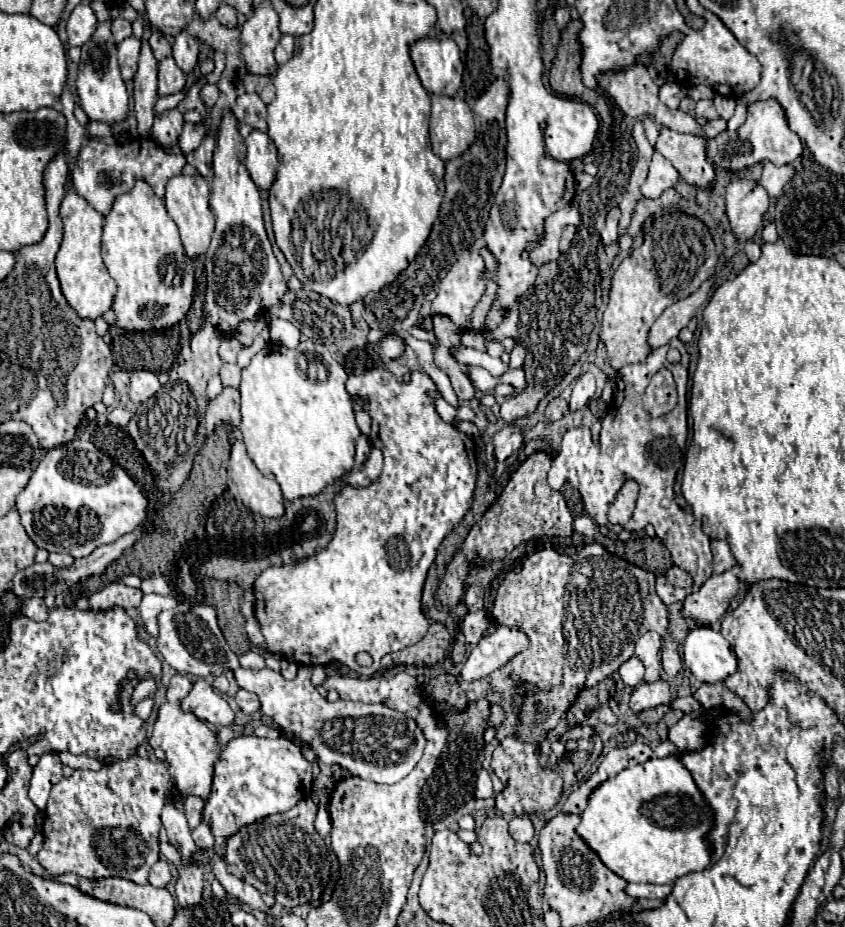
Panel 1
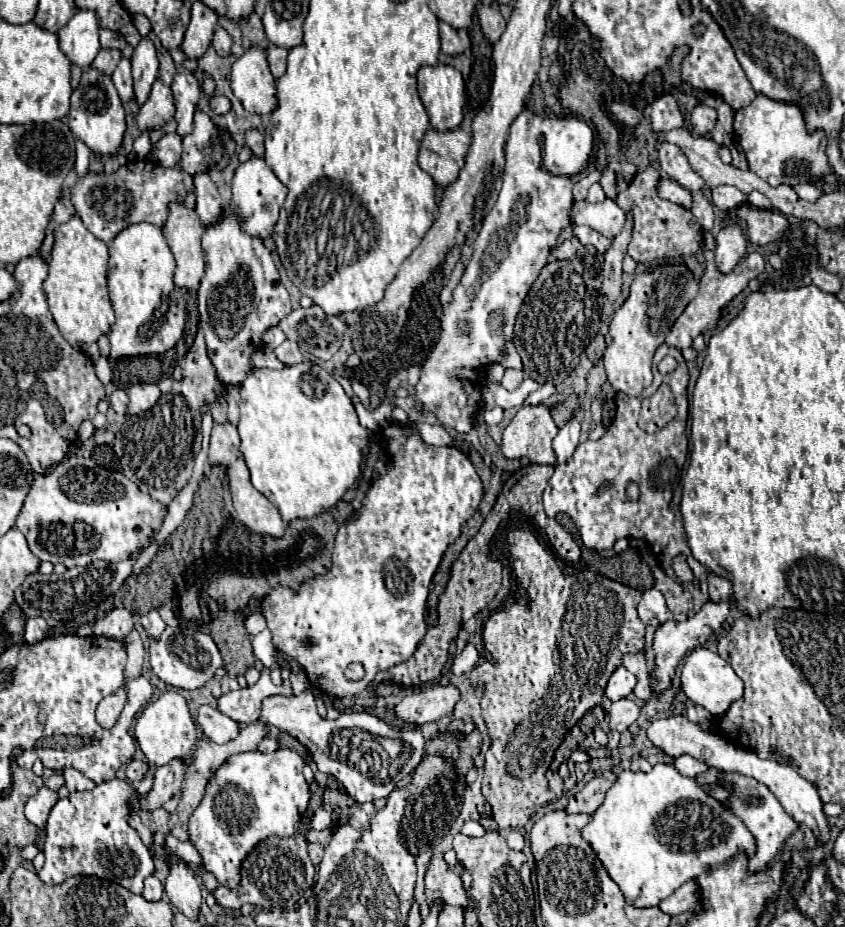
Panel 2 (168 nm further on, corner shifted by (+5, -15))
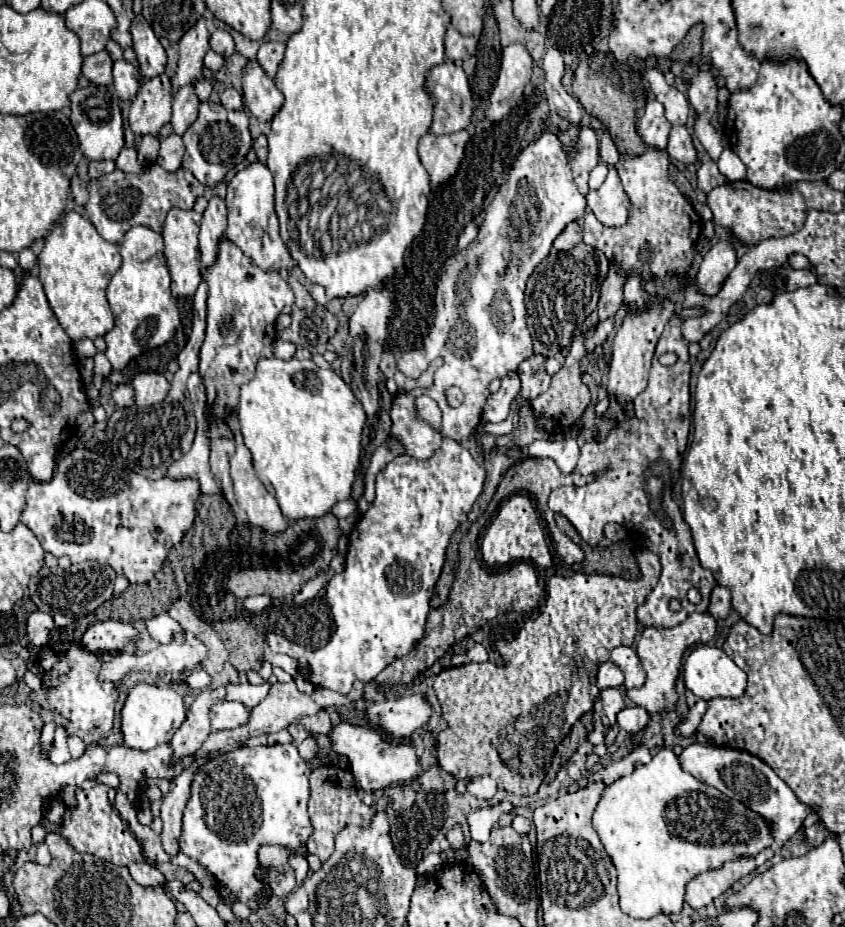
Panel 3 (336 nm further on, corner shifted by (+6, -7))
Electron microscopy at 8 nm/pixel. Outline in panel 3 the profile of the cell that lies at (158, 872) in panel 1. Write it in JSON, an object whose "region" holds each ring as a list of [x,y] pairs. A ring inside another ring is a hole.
{"region":[[[134,862],[134,864],[128,864],[128,870],[130,870],[130,876],[142,886],[164,886],[166,884],[164,874],[154,864]]]}

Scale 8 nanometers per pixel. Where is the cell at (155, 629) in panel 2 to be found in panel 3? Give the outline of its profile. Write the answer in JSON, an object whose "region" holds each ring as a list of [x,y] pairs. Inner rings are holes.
{"region":[[[160,614],[156,618],[150,618],[146,620],[146,626],[148,626],[148,632],[154,640],[158,640],[160,644],[170,644],[180,632],[180,624],[176,620],[172,620],[168,614]]]}

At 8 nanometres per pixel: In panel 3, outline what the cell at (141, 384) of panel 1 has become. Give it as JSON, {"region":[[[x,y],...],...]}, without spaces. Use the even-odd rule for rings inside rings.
{"region":[[[140,372],[132,380],[134,392],[136,392],[136,404],[138,406],[152,406],[166,398],[170,390],[170,382],[158,374],[158,372]]]}

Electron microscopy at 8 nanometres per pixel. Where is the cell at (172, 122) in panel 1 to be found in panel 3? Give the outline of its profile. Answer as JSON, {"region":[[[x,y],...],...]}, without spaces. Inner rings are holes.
{"region":[[[170,134],[166,140],[160,144],[160,154],[156,164],[162,166],[168,172],[176,172],[182,166],[182,156],[184,156],[184,144],[178,134]]]}

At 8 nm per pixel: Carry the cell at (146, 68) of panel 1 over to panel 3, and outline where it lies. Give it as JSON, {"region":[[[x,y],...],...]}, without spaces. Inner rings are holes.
{"region":[[[142,14],[132,18],[130,32],[134,38],[134,50],[138,54],[138,62],[140,62],[144,80],[162,74],[166,68],[166,52]]]}

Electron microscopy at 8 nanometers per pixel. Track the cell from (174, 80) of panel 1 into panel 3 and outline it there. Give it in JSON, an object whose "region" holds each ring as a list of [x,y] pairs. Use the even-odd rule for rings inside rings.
{"region":[[[158,74],[146,82],[142,82],[136,102],[132,100],[130,110],[130,128],[136,136],[152,134],[170,120],[170,104],[172,104],[172,86],[166,74]]]}

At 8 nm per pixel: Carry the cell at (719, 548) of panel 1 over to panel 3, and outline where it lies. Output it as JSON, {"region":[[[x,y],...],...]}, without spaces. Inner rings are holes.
{"region":[[[716,586],[712,590],[712,598],[710,598],[708,612],[716,620],[724,620],[724,618],[728,618],[730,610],[732,610],[732,606],[730,606],[730,590],[728,588],[722,588],[722,586]]]}

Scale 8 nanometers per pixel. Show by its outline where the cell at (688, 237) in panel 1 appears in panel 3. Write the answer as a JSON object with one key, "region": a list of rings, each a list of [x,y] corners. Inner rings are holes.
{"region":[[[670,298],[656,300],[654,304],[650,304],[650,308],[646,312],[628,314],[624,318],[620,330],[616,332],[616,338],[612,342],[612,362],[610,362],[610,370],[608,370],[606,390],[610,396],[616,398],[616,402],[620,406],[626,406],[628,402],[632,402],[646,388],[654,348],[656,348],[658,336],[662,334],[662,330],[666,326],[666,320],[670,320],[670,316],[674,316],[674,304],[678,304],[678,302],[674,302]]]}

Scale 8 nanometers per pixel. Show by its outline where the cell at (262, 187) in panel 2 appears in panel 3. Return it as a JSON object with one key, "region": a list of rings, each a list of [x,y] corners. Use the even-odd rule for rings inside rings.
{"region":[[[256,162],[248,168],[240,170],[232,182],[228,184],[226,206],[228,206],[228,230],[226,238],[234,242],[254,266],[262,268],[264,272],[290,272],[298,262],[290,256],[286,244],[278,234],[278,218],[274,212],[274,176],[268,166]]]}

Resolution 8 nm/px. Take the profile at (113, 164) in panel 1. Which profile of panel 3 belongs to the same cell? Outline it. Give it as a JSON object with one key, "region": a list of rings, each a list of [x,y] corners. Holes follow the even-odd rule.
{"region":[[[152,164],[144,174],[126,174],[122,170],[114,170],[112,174],[90,180],[88,192],[90,198],[86,212],[90,222],[104,240],[122,244],[124,234],[134,226],[148,226],[154,232],[162,232],[168,210],[190,210],[202,196],[204,186],[198,184],[194,174],[186,172],[184,168],[180,168],[178,172],[166,172],[164,168],[158,168],[158,164]]]}

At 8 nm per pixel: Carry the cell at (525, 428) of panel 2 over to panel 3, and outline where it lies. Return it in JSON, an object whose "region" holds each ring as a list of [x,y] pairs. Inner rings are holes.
{"region":[[[536,354],[528,360],[524,360],[518,368],[518,376],[522,382],[520,394],[526,402],[530,402],[534,396],[546,392],[550,386],[550,374],[544,370],[544,362],[546,362],[546,358]]]}

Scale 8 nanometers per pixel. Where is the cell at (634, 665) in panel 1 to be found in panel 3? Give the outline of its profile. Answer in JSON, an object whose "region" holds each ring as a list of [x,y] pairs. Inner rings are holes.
{"region":[[[604,662],[598,666],[598,674],[596,674],[596,686],[602,688],[616,688],[624,684],[624,676],[622,672],[618,672],[618,668],[614,668],[614,664]]]}

